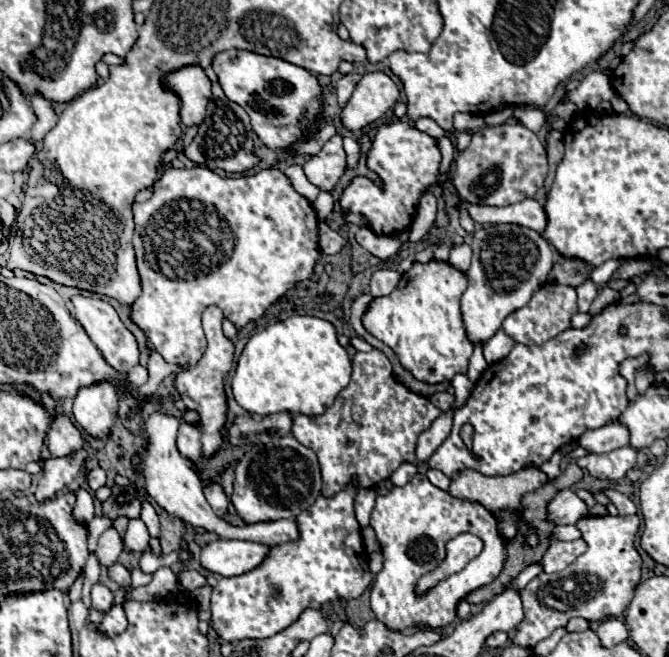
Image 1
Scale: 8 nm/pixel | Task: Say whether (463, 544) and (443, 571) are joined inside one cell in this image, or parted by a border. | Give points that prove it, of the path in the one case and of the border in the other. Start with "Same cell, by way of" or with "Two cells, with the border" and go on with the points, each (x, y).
Same cell, by way of (450, 559)

